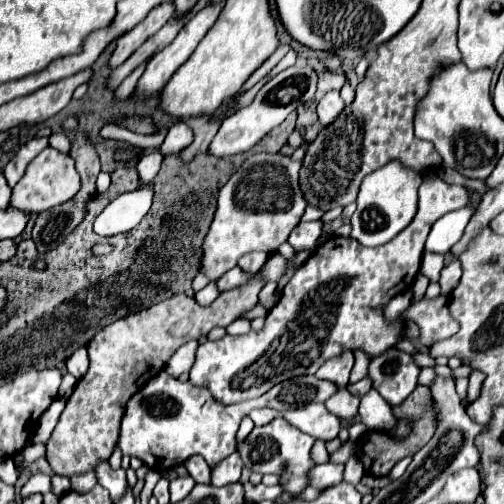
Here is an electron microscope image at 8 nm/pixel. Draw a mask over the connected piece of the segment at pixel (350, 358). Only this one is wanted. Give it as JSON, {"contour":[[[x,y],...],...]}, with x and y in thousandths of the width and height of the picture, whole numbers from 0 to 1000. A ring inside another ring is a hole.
{"contour":[[[683,694],[683,698],[671,702],[667,710],[647,714],[647,718],[631,730],[627,750],[655,754],[655,758],[663,758],[667,766],[683,770],[683,766],[690,762],[690,746],[694,746],[698,726],[702,726],[702,702],[698,702],[698,694]]]}

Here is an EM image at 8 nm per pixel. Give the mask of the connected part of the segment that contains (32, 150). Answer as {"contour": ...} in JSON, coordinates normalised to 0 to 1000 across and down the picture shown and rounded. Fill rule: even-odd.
{"contour":[[[63,274],[63,278],[56,278],[52,286],[44,286],[44,290],[28,302],[24,317],[20,317],[16,329],[8,333],[8,349],[12,349],[12,357],[16,357],[20,369],[28,369],[28,365],[48,349],[56,325],[60,325],[87,294],[95,294],[95,274]]]}

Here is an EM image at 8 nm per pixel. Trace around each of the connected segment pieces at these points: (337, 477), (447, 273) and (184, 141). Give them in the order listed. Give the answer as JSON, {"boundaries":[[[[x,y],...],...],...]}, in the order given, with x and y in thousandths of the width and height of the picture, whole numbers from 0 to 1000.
{"boundaries":[[[[643,917],[631,921],[619,937],[619,956],[615,956],[615,937],[611,937],[611,960],[619,960],[623,968],[639,972],[639,964],[659,964],[667,956],[679,952],[683,940],[683,925],[679,921],[659,921],[659,917]]],[[[901,516],[897,524],[881,528],[877,532],[877,544],[873,544],[873,571],[877,571],[877,583],[893,583],[911,562],[917,548],[915,522],[909,516]]],[[[349,242],[349,246],[333,258],[329,278],[325,278],[321,290],[317,290],[317,302],[321,302],[321,310],[353,306],[353,302],[361,302],[365,294],[373,294],[381,282],[385,282],[385,262],[381,262],[381,254],[369,250],[365,242]]]]}

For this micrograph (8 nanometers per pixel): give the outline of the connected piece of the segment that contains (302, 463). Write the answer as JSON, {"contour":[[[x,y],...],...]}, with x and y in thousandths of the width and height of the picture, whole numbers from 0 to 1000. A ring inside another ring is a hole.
{"contour":[[[544,829],[540,837],[524,845],[508,845],[488,873],[472,881],[472,901],[484,917],[484,925],[496,937],[512,940],[556,940],[560,944],[560,964],[575,980],[591,980],[607,968],[607,937],[619,929],[615,913],[615,889],[623,881],[623,869],[587,845],[579,845],[563,829]]]}

